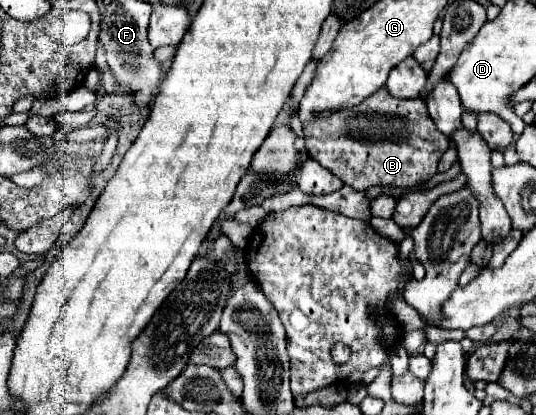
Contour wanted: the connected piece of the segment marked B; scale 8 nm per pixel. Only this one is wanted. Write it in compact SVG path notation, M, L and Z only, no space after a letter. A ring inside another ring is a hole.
M379 88L379 92L365 98L359 106L339 110L329 114L327 118L313 118L311 122L303 122L303 134L307 140L307 154L317 160L323 168L331 170L345 184L367 190L371 186L413 186L437 172L437 162L441 154L449 146L449 138L445 138L429 118L427 106L419 98L415 100L397 100L387 88Z

